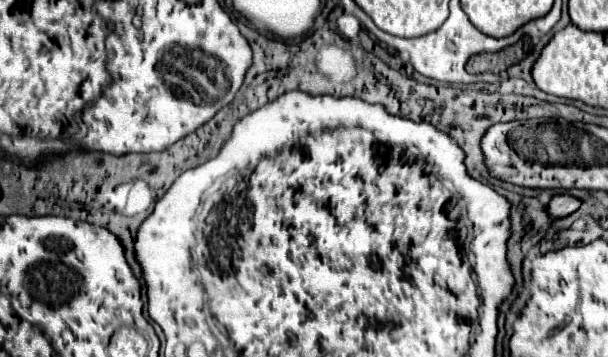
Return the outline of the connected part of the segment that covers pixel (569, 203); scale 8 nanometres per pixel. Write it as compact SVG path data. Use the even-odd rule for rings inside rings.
M558 194L558 196L552 196L548 206L546 206L546 212L552 216L552 218L564 218L572 212L576 212L580 206L580 200L576 200L574 196L568 196L568 194Z

